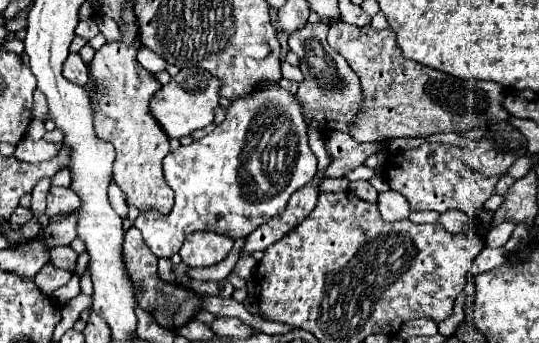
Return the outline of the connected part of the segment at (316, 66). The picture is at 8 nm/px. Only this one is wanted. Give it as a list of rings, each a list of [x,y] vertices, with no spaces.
[[[318,21],[318,23],[306,23],[302,29],[288,35],[288,47],[298,55],[300,71],[304,75],[296,99],[302,105],[306,121],[310,121],[312,117],[318,121],[318,129],[322,135],[334,129],[348,131],[348,123],[356,117],[364,99],[356,73],[352,73],[348,63],[338,53],[334,53],[332,47],[326,43],[328,29],[330,29],[328,25]]]

